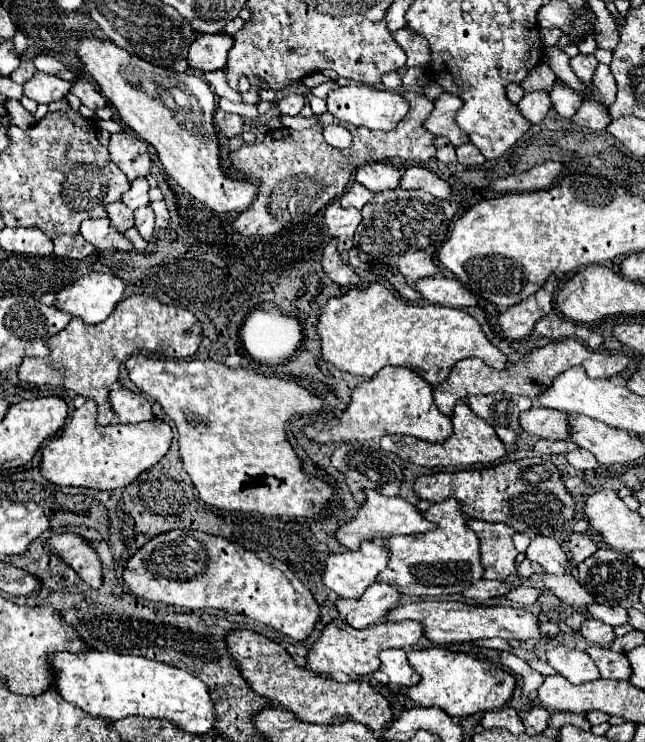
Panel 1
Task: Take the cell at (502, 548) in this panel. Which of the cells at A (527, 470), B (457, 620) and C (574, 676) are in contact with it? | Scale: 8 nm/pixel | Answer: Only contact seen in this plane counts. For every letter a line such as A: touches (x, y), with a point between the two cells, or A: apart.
A: touches (494, 522)
B: apart
C: apart

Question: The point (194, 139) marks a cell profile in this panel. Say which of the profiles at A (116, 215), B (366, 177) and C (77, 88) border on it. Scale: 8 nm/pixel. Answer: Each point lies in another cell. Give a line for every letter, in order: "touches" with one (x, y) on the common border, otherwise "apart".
A: apart
B: apart
C: touches (97, 88)

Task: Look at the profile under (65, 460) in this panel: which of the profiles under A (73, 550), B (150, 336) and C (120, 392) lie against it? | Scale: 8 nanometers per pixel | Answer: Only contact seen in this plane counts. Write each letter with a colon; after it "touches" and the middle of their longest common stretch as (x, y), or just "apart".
A: apart
B: touches (97, 413)
C: touches (134, 423)

